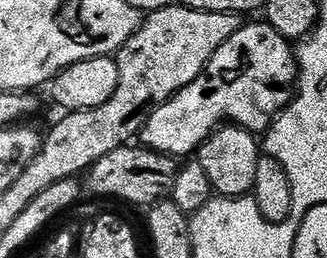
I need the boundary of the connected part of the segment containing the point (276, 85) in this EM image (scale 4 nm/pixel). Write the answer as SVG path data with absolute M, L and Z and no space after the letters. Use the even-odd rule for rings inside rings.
M267 21L259 22L245 22L241 25L238 33L234 33L234 37L230 37L230 41L226 41L226 45L218 49L218 53L214 53L214 57L208 62L208 70L203 75L186 85L186 89L177 93L170 102L154 109L138 136L143 146L159 155L192 157L219 127L235 125L253 133L267 131L273 118L287 109L292 102L298 82L298 68L293 44L284 39L282 33L278 33L278 29L271 27Z

